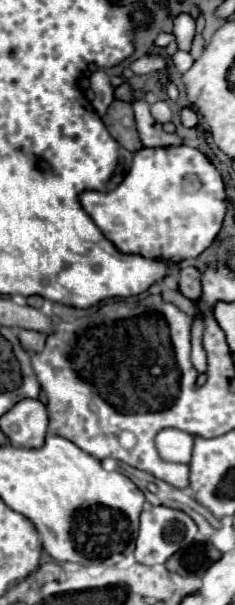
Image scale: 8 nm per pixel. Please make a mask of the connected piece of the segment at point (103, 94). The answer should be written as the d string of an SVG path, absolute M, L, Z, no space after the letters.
M95 70L91 76L89 76L89 84L91 84L91 90L95 92L95 98L93 98L93 108L99 116L103 116L109 108L109 104L113 102L113 86L109 82L109 76L103 72L103 70Z

